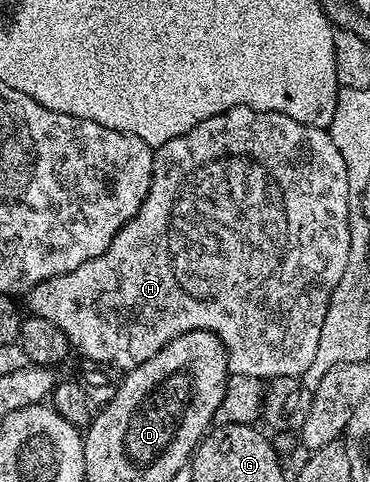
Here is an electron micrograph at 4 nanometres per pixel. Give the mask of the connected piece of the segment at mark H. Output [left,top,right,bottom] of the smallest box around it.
[28,105,351,379]

